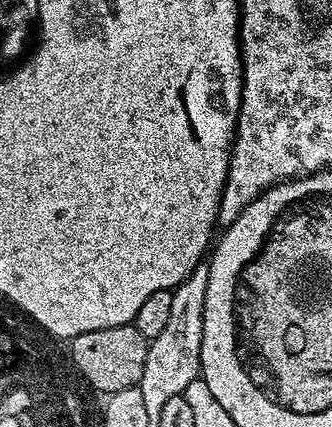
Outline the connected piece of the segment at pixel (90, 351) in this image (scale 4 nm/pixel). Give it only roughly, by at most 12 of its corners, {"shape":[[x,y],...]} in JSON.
{"shape":[[132,323],[78,333],[77,372],[106,395],[140,386],[149,342]]}

